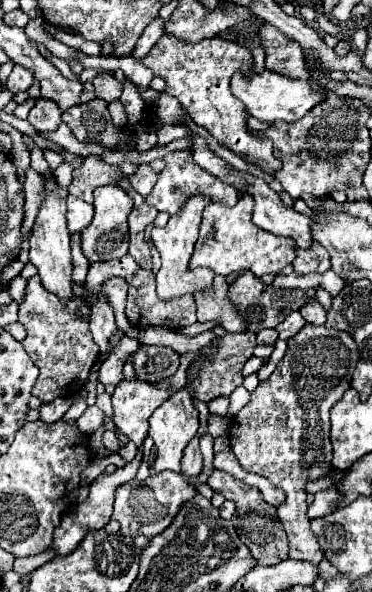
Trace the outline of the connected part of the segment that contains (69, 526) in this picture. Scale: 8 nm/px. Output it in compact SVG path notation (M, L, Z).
M142 446L138 448L136 452L136 458L132 462L126 462L122 468L116 468L112 474L110 472L104 472L100 474L92 484L90 484L90 494L88 494L88 500L82 502L78 508L76 508L76 514L66 514L62 518L62 524L58 526L58 530L54 530L54 542L52 542L52 548L62 556L62 554L70 554L74 550L74 546L86 536L86 532L90 530L100 530L106 526L106 522L110 520L112 516L112 504L114 504L114 494L116 494L116 488L128 480L132 480L138 472L138 466L142 462Z

